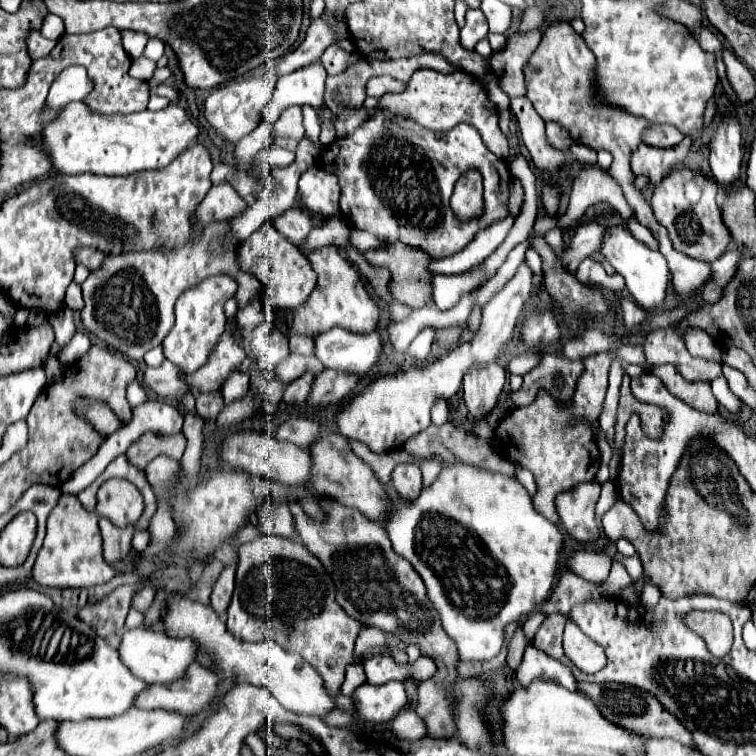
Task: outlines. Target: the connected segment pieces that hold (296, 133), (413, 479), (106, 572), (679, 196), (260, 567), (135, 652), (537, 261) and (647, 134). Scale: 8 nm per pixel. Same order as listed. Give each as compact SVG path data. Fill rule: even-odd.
M291 105L281 111L279 121L275 125L275 135L293 137L297 141L303 139L303 113L299 105Z
M413 463L397 465L391 473L391 487L397 491L397 495L405 503L415 501L421 493L421 469L419 469L419 465L413 465Z
M63 493L47 519L47 537L37 555L31 577L43 587L93 587L119 575L117 569L103 561L97 521L97 513L85 511L75 495Z
M684 168L667 175L655 187L655 193L653 193L653 199L651 199L653 213L655 213L657 221L663 227L667 227L669 237L671 237L675 249L685 253L687 257L693 257L693 259L699 259L699 261L707 261L707 263L719 259L723 255L723 251L727 249L729 241L731 241L729 229L723 225L721 211L717 207L715 197L717 197L715 181L711 181L711 178L705 177L691 169ZM686 188L689 191L700 191L700 189L703 189L701 199L695 205L687 201L687 197L685 197Z
M259 535L239 547L239 567L227 629L235 639L251 643L271 639L283 645L283 649L299 653L319 669L327 687L337 695L345 667L357 661L353 647L361 625L337 605L331 577L327 577L321 561L297 539Z
M129 629L121 637L119 655L121 661L135 673L139 679L143 679L149 685L169 685L173 681L179 681L185 677L187 667L195 663L199 653L199 643L191 637L169 637L163 629Z
M529 249L529 251L527 251L525 259L527 259L527 263L531 265L531 269L533 269L533 274L535 276L542 275L542 259L534 249Z
M651 125L643 131L643 143L655 145L655 147L661 147L661 149L673 147L681 139L683 139L683 135L671 125Z

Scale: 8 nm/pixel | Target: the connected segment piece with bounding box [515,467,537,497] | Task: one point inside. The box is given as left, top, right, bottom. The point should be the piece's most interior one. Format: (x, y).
(525, 478)

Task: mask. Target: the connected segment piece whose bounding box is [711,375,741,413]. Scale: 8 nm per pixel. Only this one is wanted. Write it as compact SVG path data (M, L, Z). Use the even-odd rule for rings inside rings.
M723 375L717 377L717 379L713 379L713 381L711 381L711 387L713 387L715 399L717 399L727 411L731 411L731 413L739 411L741 401L731 393L731 389L729 389L729 385L727 385L727 379L725 379Z

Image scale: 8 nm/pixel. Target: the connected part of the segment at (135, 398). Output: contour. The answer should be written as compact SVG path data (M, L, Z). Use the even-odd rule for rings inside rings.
M131 381L131 383L127 385L127 401L129 401L133 407L137 407L137 405L141 405L145 399L147 399L147 395L145 395L143 387L141 387L137 381Z

